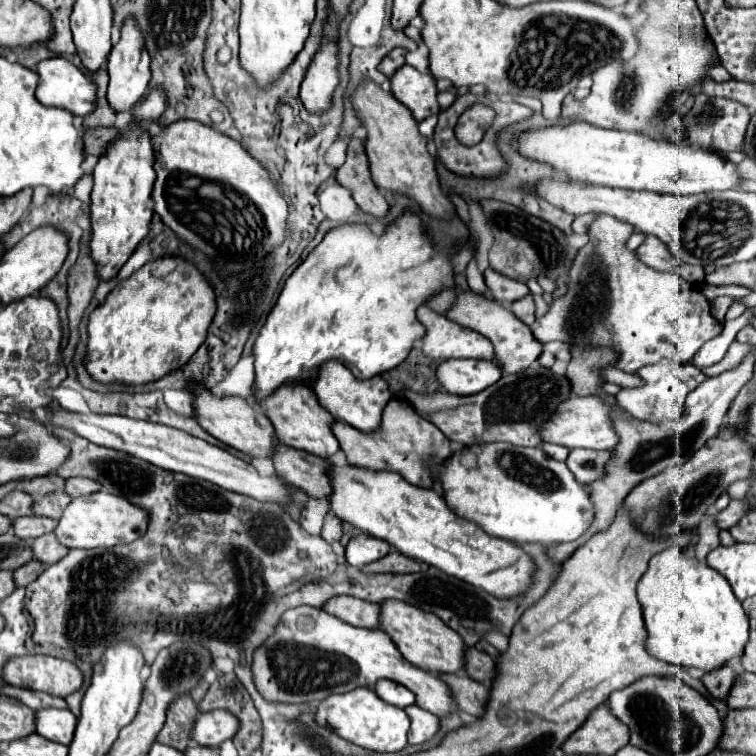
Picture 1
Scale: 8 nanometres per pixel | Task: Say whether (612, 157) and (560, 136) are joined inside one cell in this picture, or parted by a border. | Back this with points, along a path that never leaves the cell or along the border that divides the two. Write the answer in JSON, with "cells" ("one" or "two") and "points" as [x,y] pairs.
{"cells":"one","points":[[587,152]]}

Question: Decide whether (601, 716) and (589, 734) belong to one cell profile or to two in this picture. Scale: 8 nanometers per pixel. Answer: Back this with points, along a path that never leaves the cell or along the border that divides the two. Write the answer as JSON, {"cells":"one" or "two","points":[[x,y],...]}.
{"cells":"one","points":[[590,727]]}

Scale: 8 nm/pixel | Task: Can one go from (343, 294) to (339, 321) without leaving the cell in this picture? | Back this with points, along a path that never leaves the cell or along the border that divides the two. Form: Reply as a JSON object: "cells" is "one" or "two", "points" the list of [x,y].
{"cells":"one","points":[[340,317]]}

